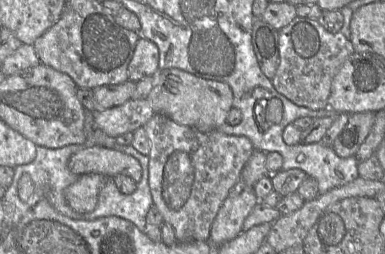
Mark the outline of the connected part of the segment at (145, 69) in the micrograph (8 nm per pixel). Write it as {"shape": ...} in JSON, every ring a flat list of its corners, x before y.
{"shape":[[140,37,128,66,129,80,138,82,159,71,159,49,152,41]]}

